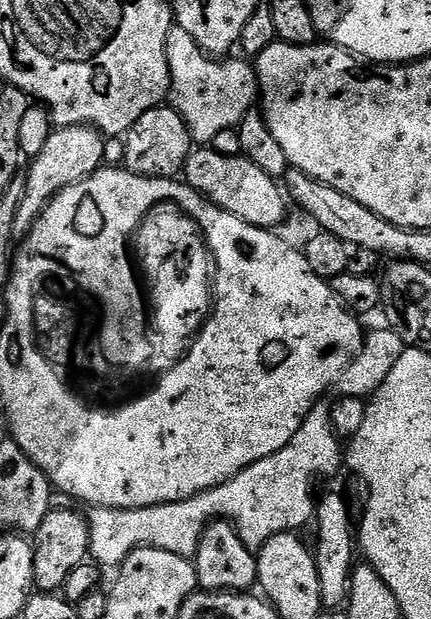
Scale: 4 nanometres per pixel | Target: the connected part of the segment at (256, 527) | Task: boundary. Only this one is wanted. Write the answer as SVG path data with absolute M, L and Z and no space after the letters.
M313 405L303 426L271 458L263 458L227 482L186 500L147 506L146 508L95 508L87 512L89 555L102 569L116 569L137 548L171 550L190 558L196 557L199 538L211 520L228 520L237 528L239 538L248 548L259 550L275 534L297 532L315 516L315 496L309 493L313 472L333 472L341 464L342 441L333 433L329 421L330 405Z

